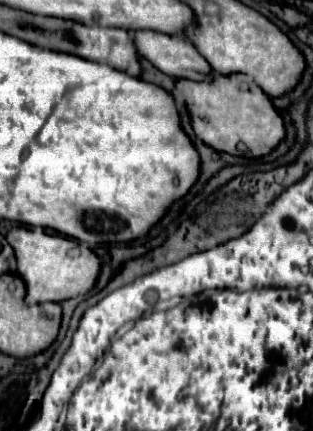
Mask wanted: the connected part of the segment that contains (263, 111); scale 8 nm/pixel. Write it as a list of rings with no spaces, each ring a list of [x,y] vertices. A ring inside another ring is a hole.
[[[240,74],[216,76],[214,80],[176,80],[176,90],[182,92],[194,134],[208,146],[236,156],[264,156],[284,138],[284,122],[270,104],[270,98]]]

